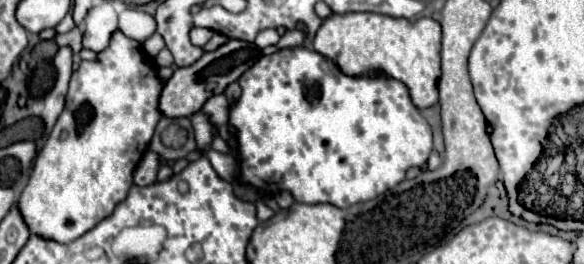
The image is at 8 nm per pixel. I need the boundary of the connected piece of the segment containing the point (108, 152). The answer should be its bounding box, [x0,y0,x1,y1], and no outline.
[19,30,163,242]

